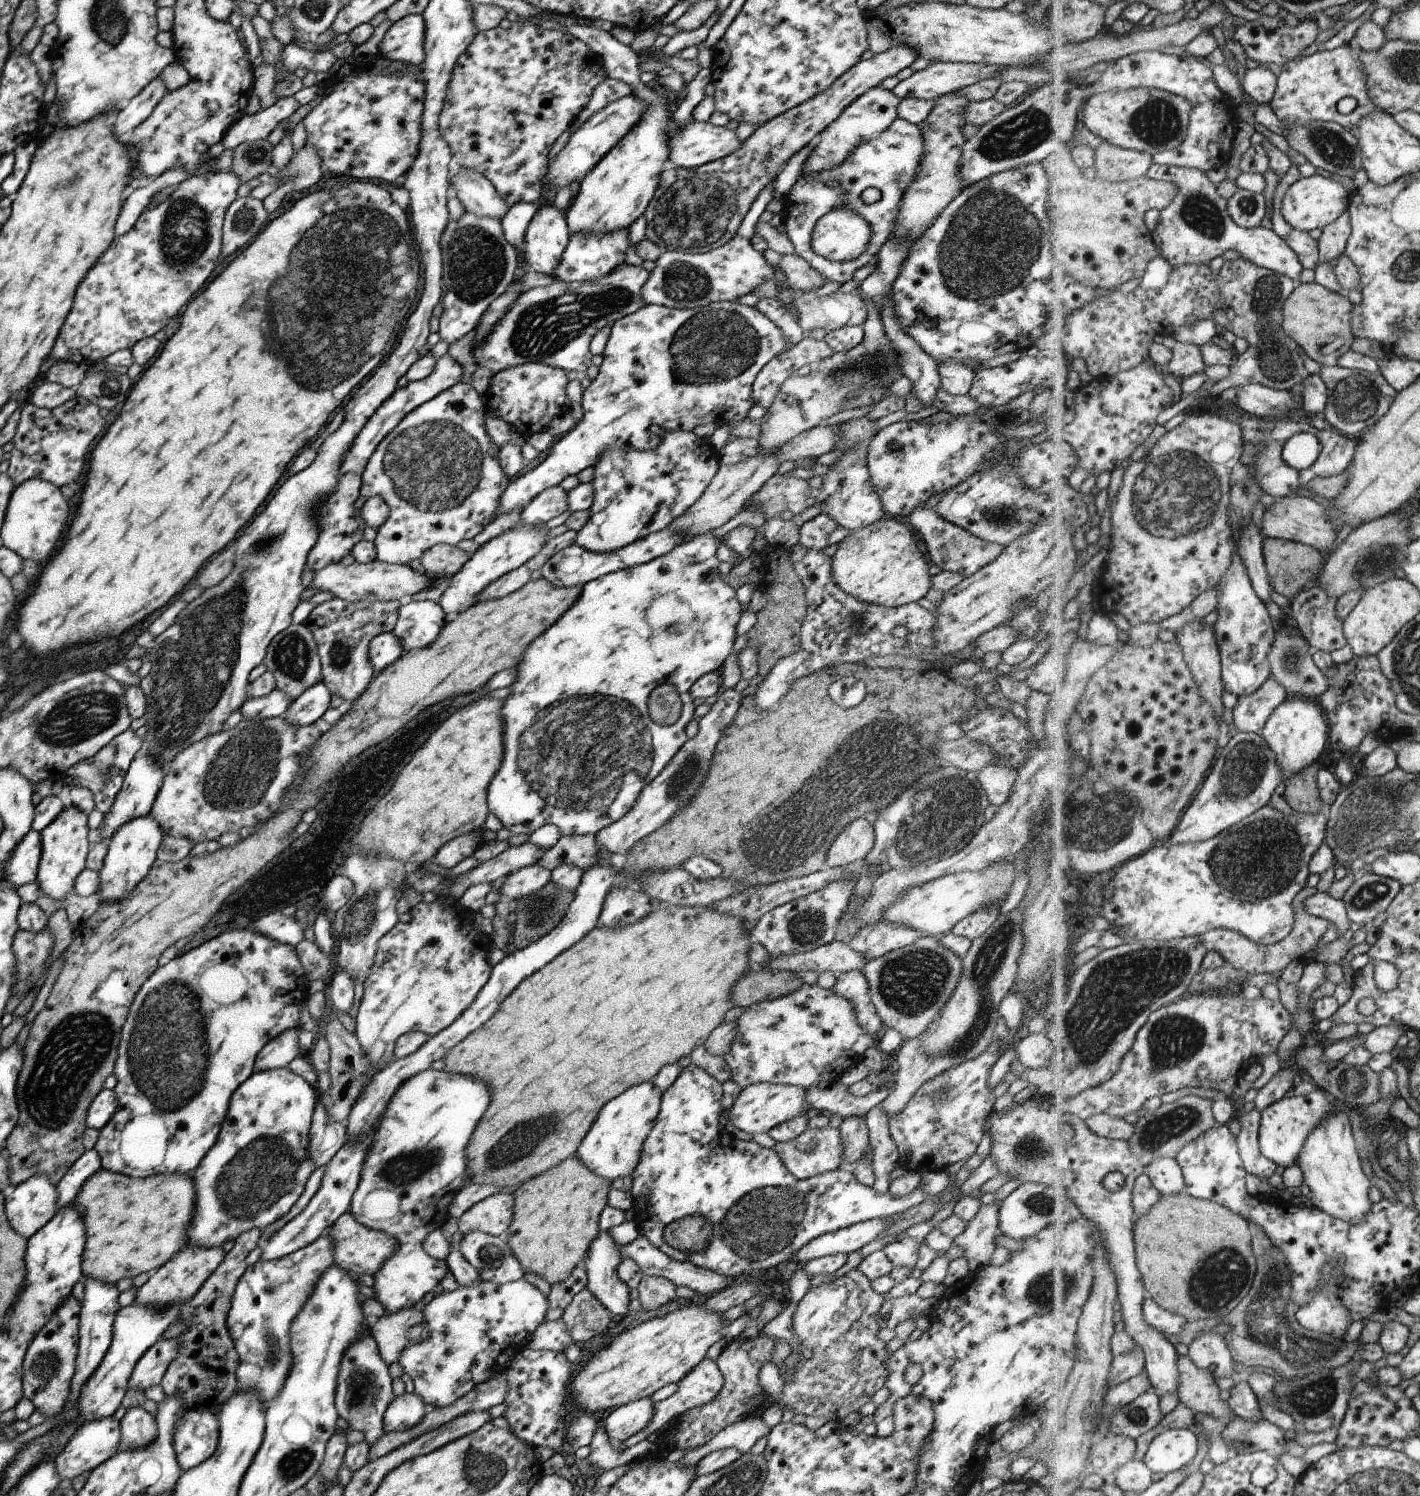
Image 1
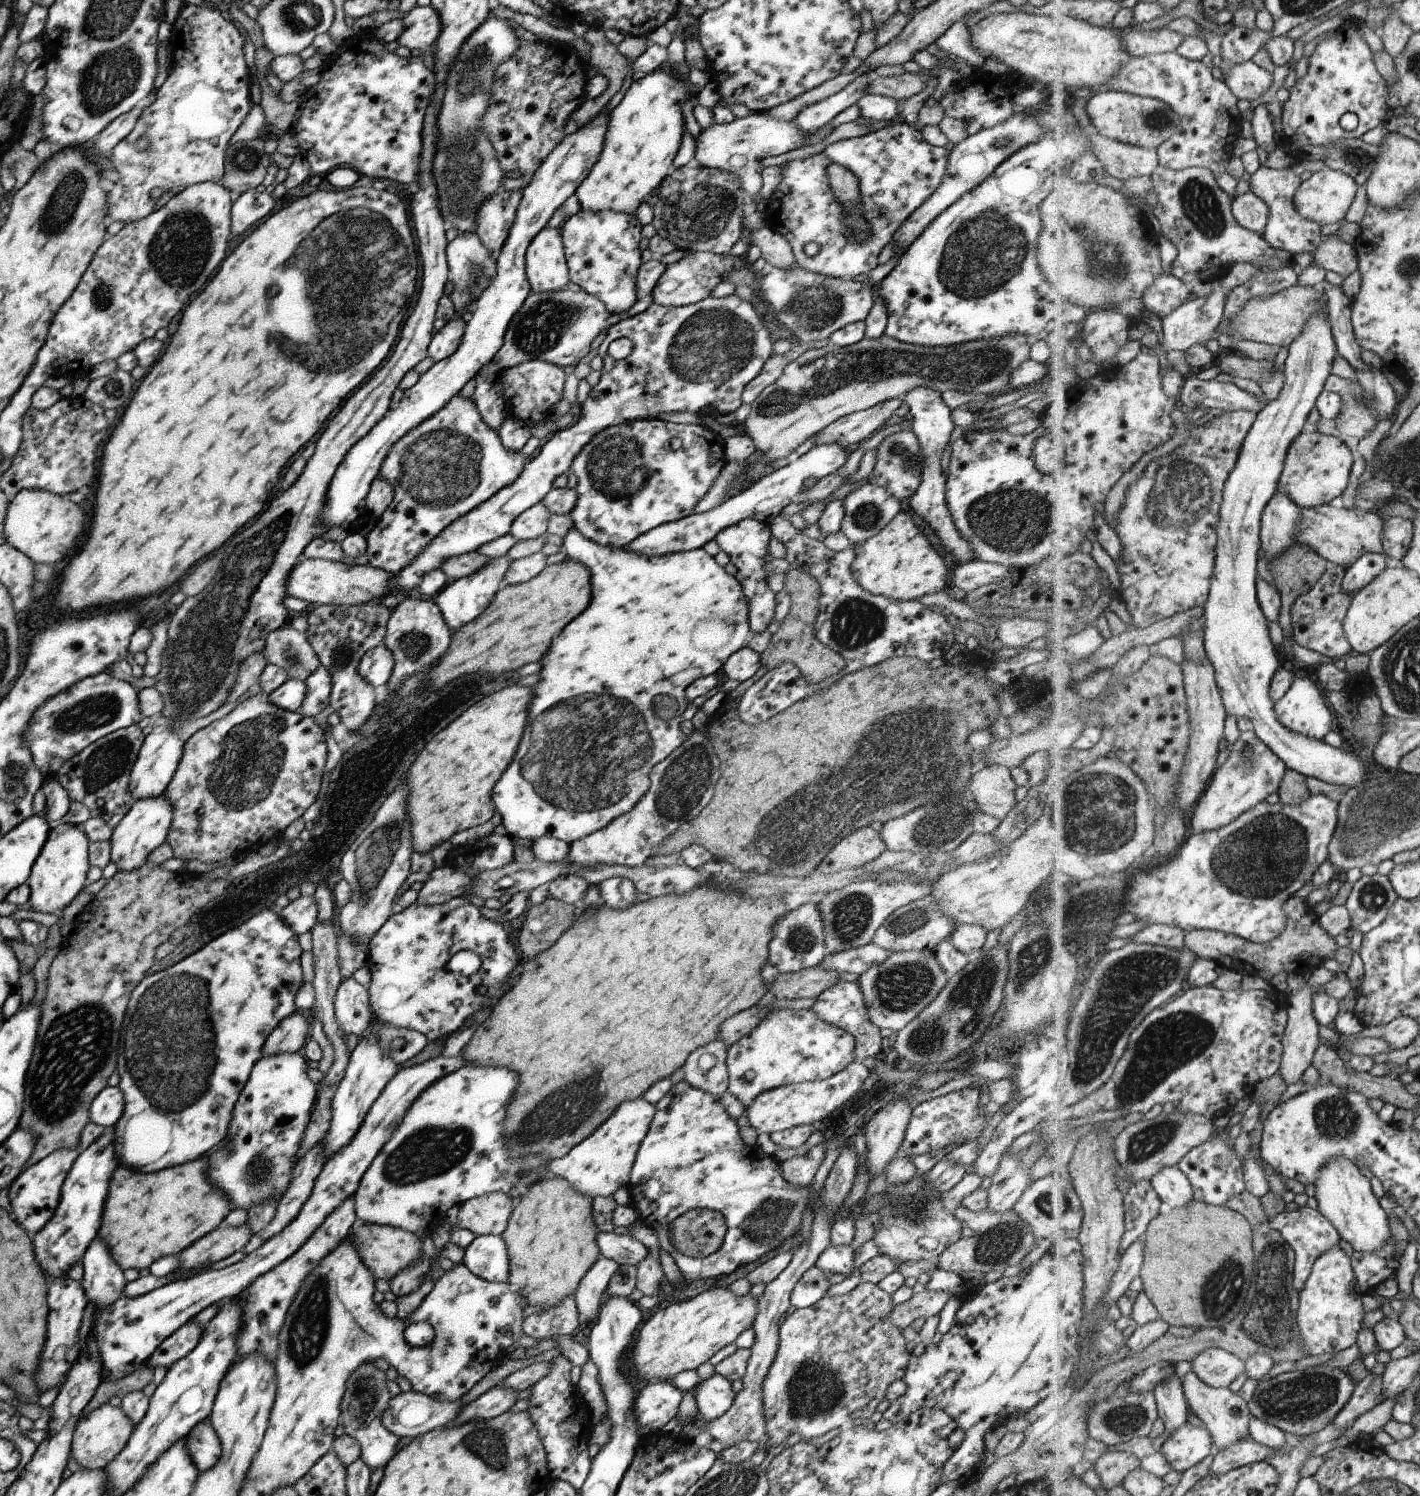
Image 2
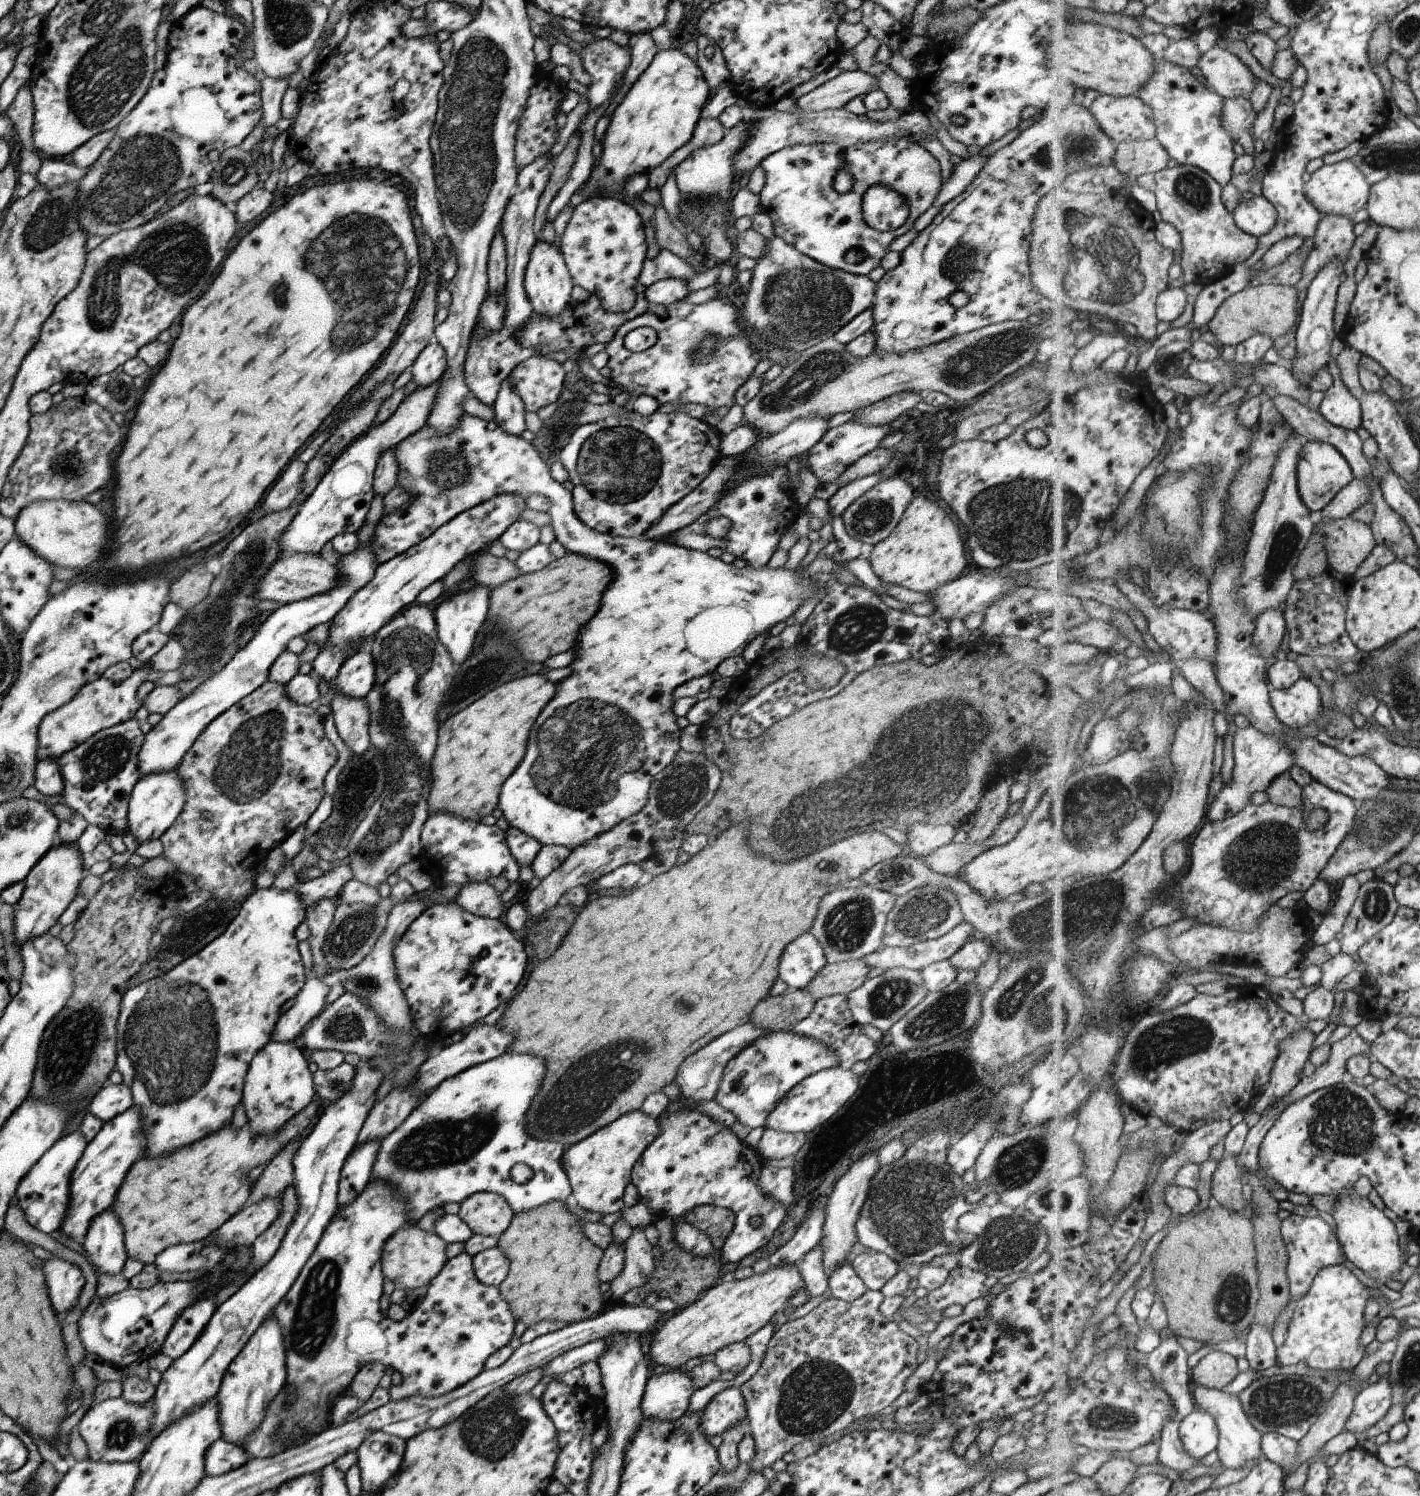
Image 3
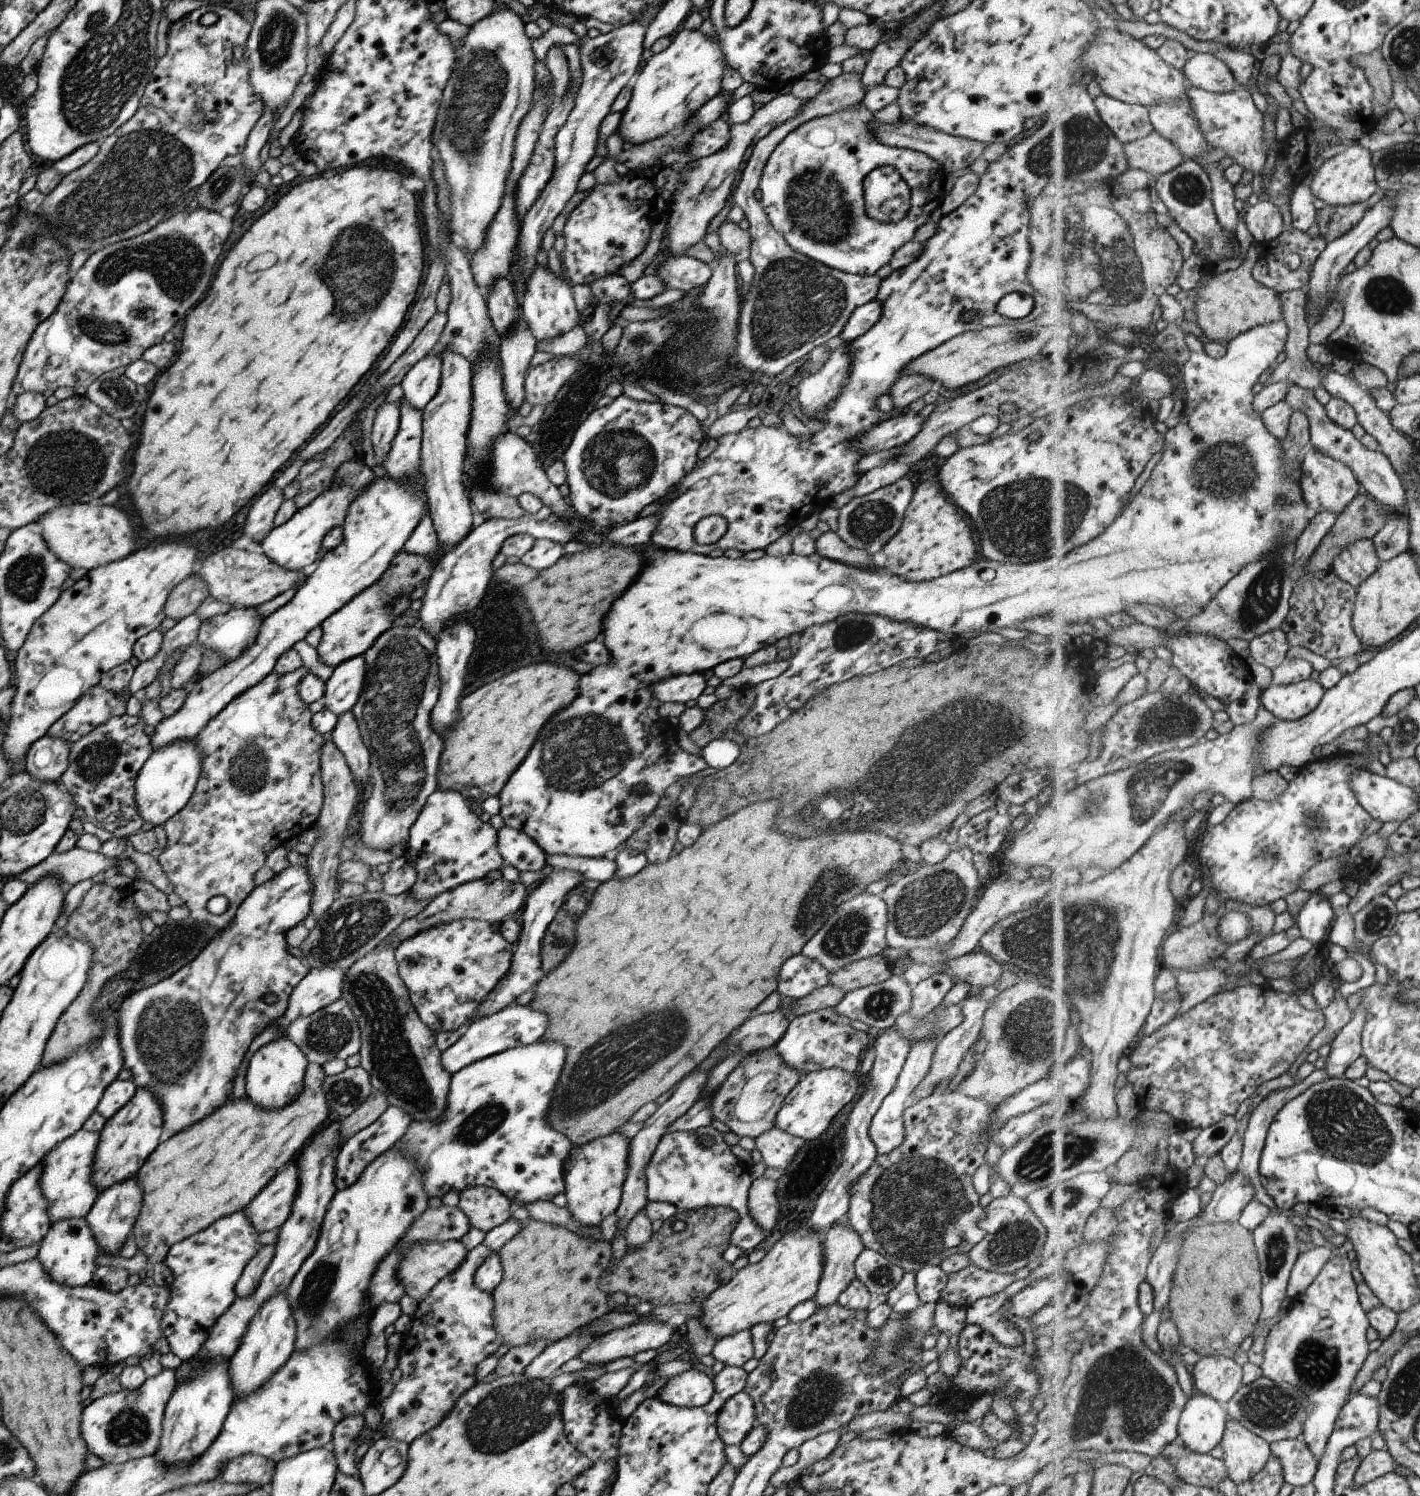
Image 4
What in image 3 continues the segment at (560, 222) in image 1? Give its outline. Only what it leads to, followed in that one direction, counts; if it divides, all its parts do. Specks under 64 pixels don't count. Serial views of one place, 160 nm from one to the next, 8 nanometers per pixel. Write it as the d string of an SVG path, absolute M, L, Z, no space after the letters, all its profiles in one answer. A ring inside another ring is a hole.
M536 240L534 242L525 265L523 278L524 293L532 306L533 313L544 317L561 316L565 305L569 305L572 302L570 298L572 280L556 243L551 244L544 240Z

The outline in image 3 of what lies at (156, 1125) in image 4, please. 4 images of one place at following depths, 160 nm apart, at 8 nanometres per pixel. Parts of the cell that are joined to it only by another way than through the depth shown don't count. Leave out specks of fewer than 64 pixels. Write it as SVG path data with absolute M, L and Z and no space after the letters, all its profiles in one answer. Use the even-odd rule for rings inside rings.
M133 1106L103 1123L99 1132L88 1140L80 1159L73 1167L69 1179L68 1209L64 1219L61 1219L58 1232L65 1234L73 1241L80 1241L85 1236L91 1219L110 1208L125 1173L135 1161L143 1156L144 1138L142 1116Z

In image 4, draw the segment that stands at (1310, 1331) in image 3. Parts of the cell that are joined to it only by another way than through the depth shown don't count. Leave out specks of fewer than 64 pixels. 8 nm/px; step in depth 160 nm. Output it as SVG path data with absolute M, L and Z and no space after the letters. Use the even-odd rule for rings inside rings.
M1333 1256L1303 1296L1292 1302L1289 1313L1273 1326L1268 1336L1264 1361L1261 1364L1264 1376L1272 1378L1278 1383L1293 1383L1309 1395L1314 1409L1304 1422L1302 1439L1307 1443L1309 1450L1315 1455L1319 1464L1333 1431L1336 1429L1336 1422L1340 1417L1341 1409L1351 1398L1350 1394L1357 1373L1368 1360L1370 1352L1367 1330L1369 1330L1369 1326L1372 1326L1368 1313L1360 1301L1358 1285L1353 1278L1351 1260L1346 1256Z

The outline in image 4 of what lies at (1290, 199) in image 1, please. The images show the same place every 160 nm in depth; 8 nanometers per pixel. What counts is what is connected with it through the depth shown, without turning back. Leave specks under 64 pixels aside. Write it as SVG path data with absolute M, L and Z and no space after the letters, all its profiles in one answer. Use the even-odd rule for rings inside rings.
M1347 146L1343 152L1321 162L1320 167L1314 172L1311 191L1315 198L1324 202L1325 205L1354 205L1367 202L1375 192L1377 192L1376 168L1373 166L1372 152L1369 149L1361 147Z

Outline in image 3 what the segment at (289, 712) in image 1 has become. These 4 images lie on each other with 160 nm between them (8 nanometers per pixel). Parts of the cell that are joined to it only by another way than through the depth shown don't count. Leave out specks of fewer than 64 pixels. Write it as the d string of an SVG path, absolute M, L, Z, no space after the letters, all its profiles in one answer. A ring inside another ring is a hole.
M502 494L485 502L460 511L450 521L441 525L435 532L405 552L377 565L373 579L356 590L355 594L342 606L331 620L328 642L311 662L311 675L325 680L334 680L341 663L361 648L366 638L374 635L383 623L393 615L415 603L415 596L435 580L442 579L459 561L467 559L492 546L510 524L520 518L526 508L526 500L518 494Z

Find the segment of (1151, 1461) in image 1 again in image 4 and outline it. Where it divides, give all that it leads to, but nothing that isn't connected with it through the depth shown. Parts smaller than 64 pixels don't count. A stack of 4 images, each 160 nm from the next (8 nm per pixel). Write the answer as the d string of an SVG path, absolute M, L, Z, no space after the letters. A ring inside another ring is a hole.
M1190 1396L1180 1421L1180 1437L1191 1451L1208 1453L1222 1444L1227 1431L1228 1411L1208 1396Z

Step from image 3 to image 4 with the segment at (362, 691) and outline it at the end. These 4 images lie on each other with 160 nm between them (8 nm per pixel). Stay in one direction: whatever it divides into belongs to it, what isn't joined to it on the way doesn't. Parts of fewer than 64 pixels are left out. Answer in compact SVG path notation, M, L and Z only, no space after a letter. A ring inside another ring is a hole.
M356 656L333 667L329 678L324 682L325 709L333 714L350 711L357 702L363 688L365 661L363 656Z

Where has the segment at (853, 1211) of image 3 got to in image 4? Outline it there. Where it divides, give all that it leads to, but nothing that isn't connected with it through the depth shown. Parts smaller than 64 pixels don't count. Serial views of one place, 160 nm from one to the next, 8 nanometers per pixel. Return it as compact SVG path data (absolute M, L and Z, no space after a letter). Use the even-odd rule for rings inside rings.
M845 1216L820 1234L820 1244L822 1245L823 1264L814 1294L816 1308L835 1303L838 1294L849 1284L851 1279L855 1278L854 1260L864 1247L859 1235L849 1226Z

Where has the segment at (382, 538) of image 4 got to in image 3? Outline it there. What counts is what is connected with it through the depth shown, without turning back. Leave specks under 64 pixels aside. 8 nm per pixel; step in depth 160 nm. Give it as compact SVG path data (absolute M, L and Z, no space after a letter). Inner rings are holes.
M369 540L363 548L358 544L358 548L352 553L342 555L337 559L335 566L338 568L338 580L330 591L284 604L275 611L263 615L252 638L244 647L241 647L229 659L229 662L217 671L217 674L205 679L205 682L198 685L185 698L177 701L175 706L172 706L161 720L144 734L143 742L137 753L136 767L140 777L173 771L180 763L185 751L189 750L197 735L209 722L268 680L269 667L281 652L285 651L285 646L291 638L303 636L305 631L312 629L315 625L332 620L332 617L342 609L356 590L371 580L377 566L372 555L373 551L370 549L371 543L372 540Z

